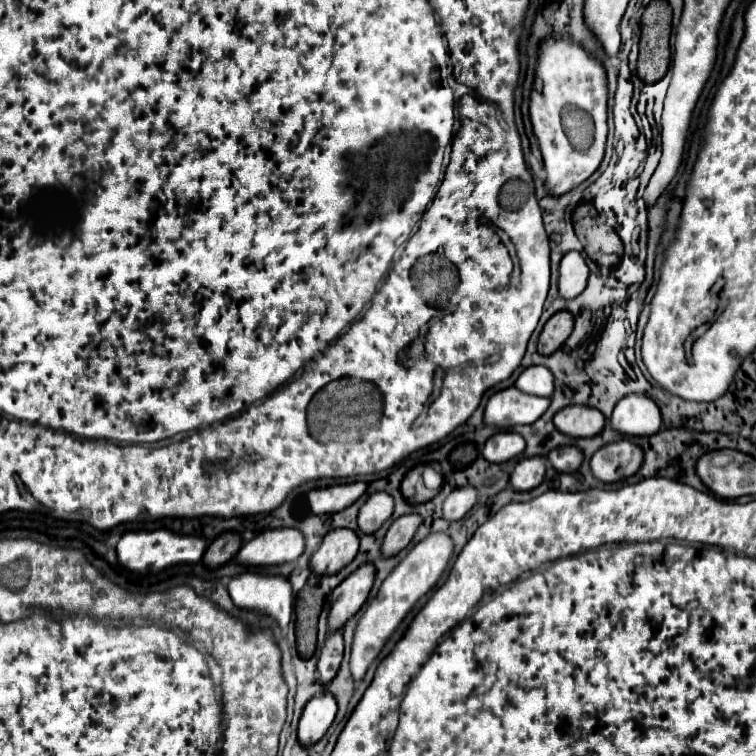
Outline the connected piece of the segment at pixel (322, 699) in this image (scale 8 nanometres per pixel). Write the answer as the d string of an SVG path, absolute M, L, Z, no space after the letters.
M318 693L312 697L300 717L298 725L298 739L302 745L312 745L322 739L322 735L328 731L336 717L338 705L332 693Z

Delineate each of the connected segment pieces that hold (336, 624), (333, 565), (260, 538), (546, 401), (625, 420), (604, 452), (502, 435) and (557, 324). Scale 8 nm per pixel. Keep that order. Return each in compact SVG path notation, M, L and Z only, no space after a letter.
M364 563L356 571L352 571L330 595L330 621L328 629L340 629L366 601L372 583L374 583L376 567L374 563Z
M334 529L326 533L322 545L312 555L310 567L318 575L332 575L346 567L358 553L358 535L352 529Z
M280 527L280 529L266 529L248 541L238 551L238 561L244 565L254 567L268 567L296 561L304 551L304 535L300 529Z
M516 387L494 393L486 405L484 421L508 429L512 425L526 425L538 421L550 407L550 397L538 397L522 393Z
M632 393L622 397L610 419L612 427L626 435L654 435L660 425L660 409L646 393Z
M620 439L616 443L608 443L600 447L594 453L590 467L594 477L598 477L600 481L614 483L634 475L640 469L642 461L644 461L642 447L638 447L628 439Z
M500 431L486 441L482 455L484 455L484 459L488 459L492 463L504 463L512 457L522 455L524 447L526 447L526 441L522 435L512 433L512 431Z
M558 311L544 325L544 331L540 333L540 341L538 341L538 351L544 355L552 355L554 351L558 351L564 345L564 341L570 337L572 329L574 329L572 313Z

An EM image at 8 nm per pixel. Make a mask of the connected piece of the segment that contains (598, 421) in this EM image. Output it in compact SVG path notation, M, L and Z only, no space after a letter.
M568 405L554 417L554 425L570 437L592 437L604 429L602 411L586 405Z

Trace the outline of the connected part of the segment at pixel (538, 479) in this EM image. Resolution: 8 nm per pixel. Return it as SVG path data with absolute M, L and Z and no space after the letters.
M542 455L524 457L516 465L516 469L510 477L510 483L518 491L530 491L530 489L534 489L536 485L542 483L544 473L546 473L546 457L542 457Z

